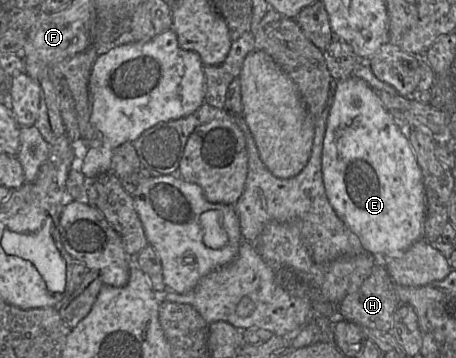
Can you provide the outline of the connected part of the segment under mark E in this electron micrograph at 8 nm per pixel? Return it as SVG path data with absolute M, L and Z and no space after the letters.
M350 76L337 81L325 131L322 174L328 200L346 226L359 238L365 252L378 260L402 253L423 239L426 212L422 171L409 141L392 117L391 111L366 81Z

